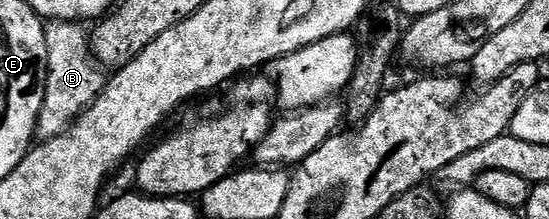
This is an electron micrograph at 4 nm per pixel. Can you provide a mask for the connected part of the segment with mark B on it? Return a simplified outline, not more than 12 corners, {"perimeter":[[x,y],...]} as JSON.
{"perimeter":[[79,22],[47,26],[37,134],[63,134],[97,100],[105,70]]}

